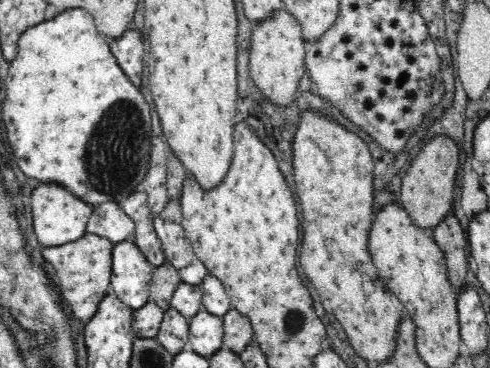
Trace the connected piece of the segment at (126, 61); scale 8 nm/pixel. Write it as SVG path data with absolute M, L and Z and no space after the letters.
M127 30L119 40L111 42L111 52L117 58L117 64L123 68L125 76L139 86L143 78L143 40L135 30Z

